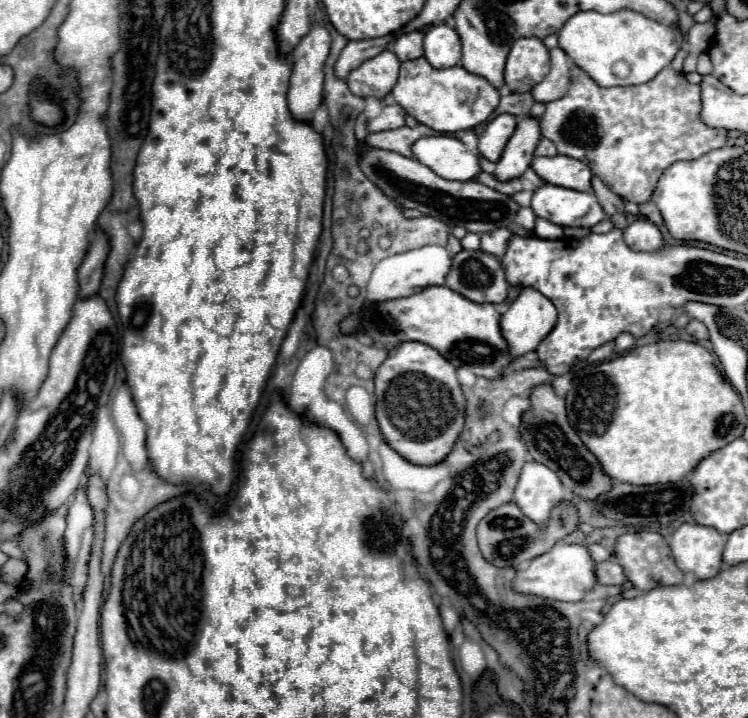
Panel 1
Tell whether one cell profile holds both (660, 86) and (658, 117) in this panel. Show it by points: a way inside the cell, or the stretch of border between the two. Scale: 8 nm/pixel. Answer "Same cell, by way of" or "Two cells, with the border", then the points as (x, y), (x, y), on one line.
Same cell, by way of (660, 102)

